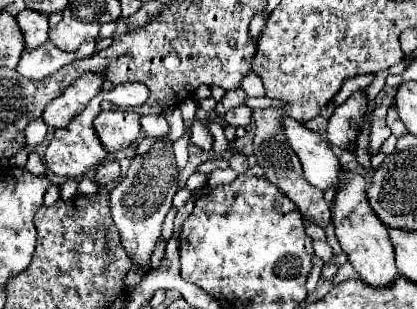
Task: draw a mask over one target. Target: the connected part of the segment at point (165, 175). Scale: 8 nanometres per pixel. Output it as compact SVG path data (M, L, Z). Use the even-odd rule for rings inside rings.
M157 113L157 115L143 115L141 117L141 131L145 135L155 137L155 143L143 157L135 157L131 161L131 167L125 175L125 179L115 185L111 191L111 217L115 227L121 233L121 245L131 257L133 265L149 265L151 263L151 253L157 245L157 239L161 235L161 225L171 209L171 199L179 191L179 171L175 163L175 153L173 153L173 143L167 139L169 133L169 123L167 119Z

